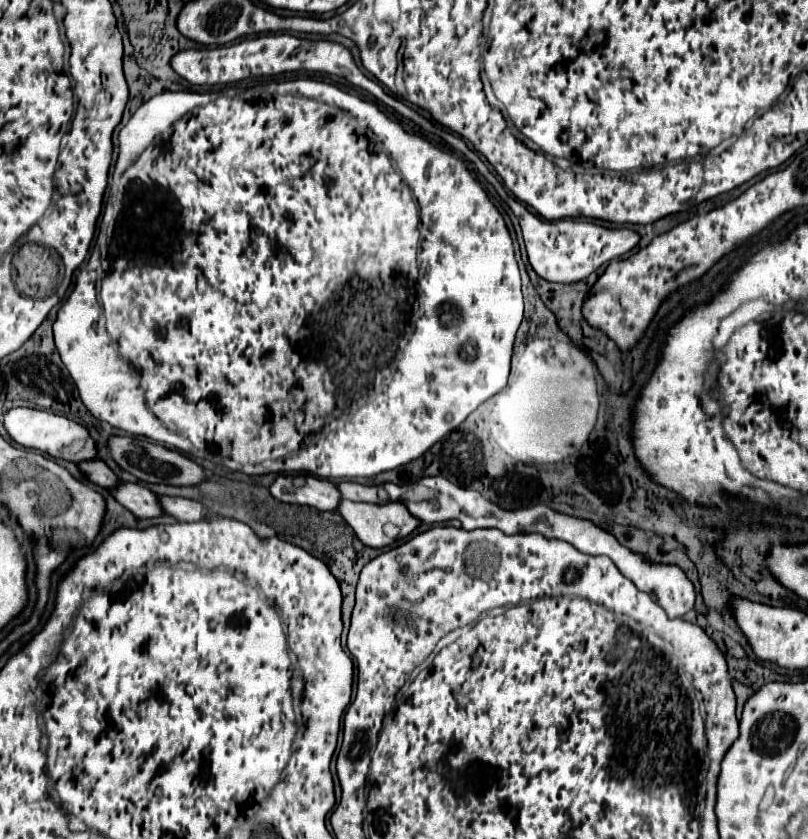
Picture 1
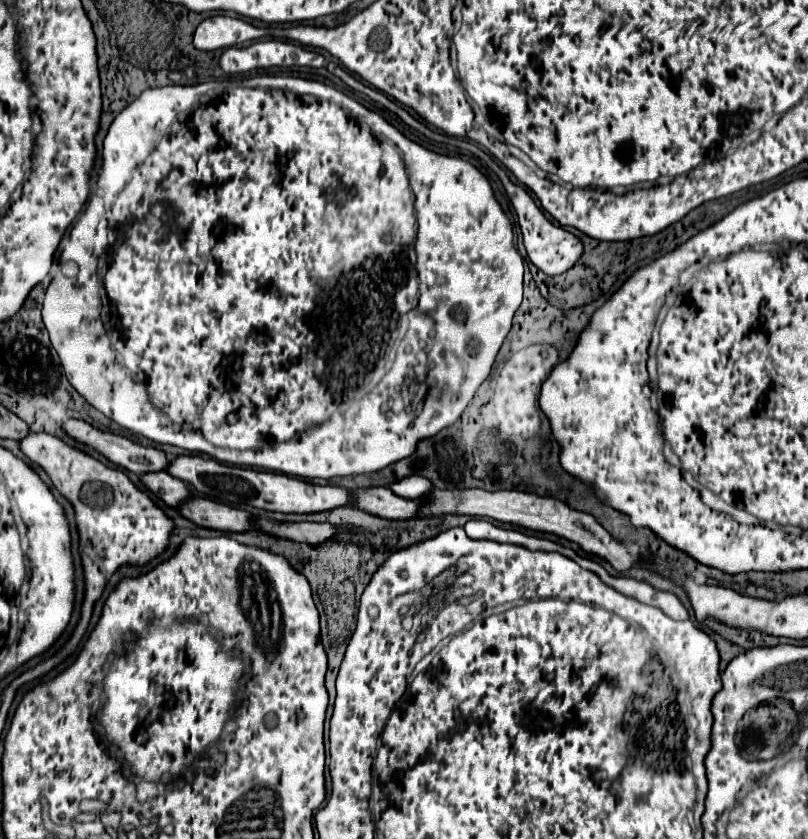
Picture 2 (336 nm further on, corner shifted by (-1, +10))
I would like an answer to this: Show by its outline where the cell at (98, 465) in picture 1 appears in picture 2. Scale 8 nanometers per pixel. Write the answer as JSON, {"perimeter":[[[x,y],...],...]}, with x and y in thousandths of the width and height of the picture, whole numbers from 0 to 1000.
{"perimeter":[[[196,561],[196,564],[181,564],[176,566],[176,576],[193,590],[198,592],[205,602],[210,602],[213,607],[220,607],[228,595],[233,597],[233,592],[238,592],[233,578],[218,569],[213,569],[205,561]]]}

